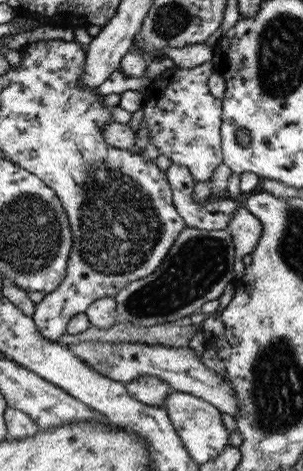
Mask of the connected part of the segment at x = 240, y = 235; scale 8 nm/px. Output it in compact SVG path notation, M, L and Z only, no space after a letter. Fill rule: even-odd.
M237 208L226 231L231 236L234 246L234 279L241 279L245 272L242 256L253 252L253 248L257 246L261 237L262 227L255 216L248 214L244 208Z

